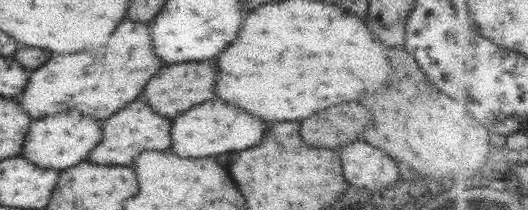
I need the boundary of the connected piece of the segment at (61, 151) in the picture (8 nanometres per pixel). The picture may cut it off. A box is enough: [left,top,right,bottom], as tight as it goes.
[19,111,101,171]

